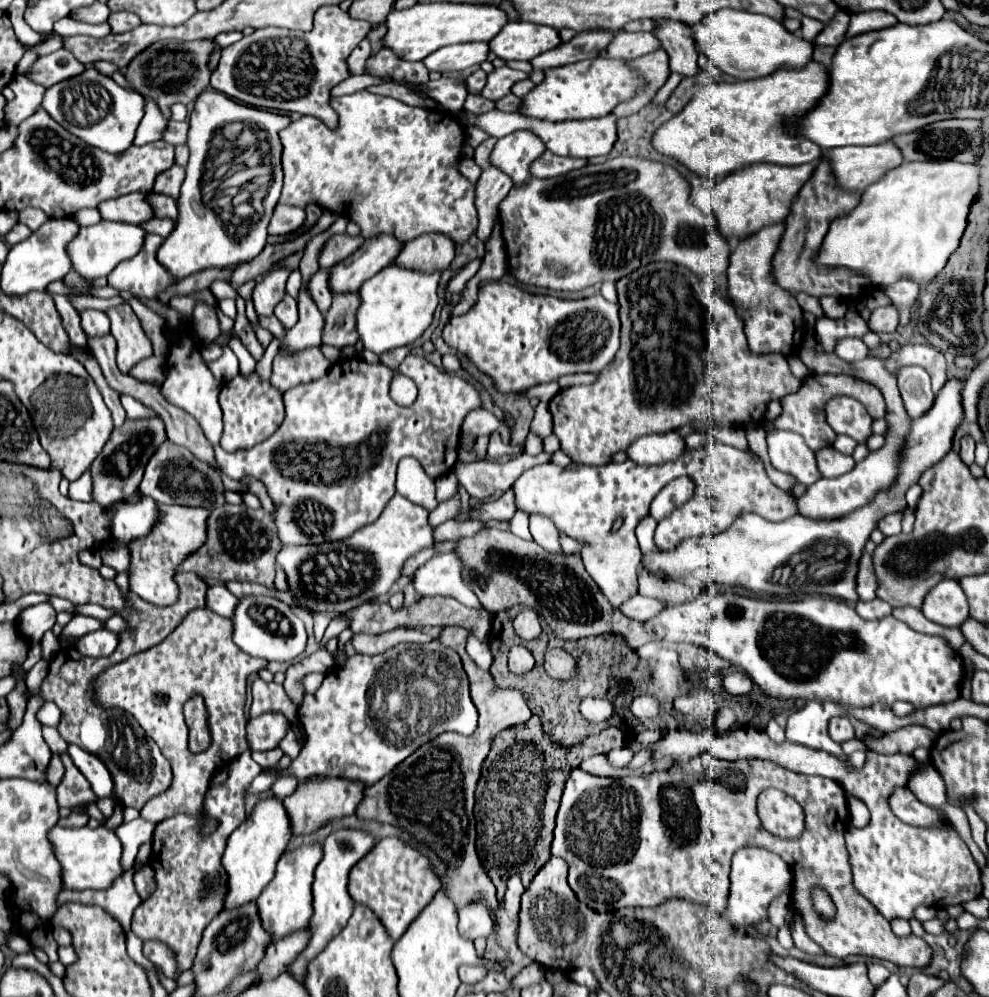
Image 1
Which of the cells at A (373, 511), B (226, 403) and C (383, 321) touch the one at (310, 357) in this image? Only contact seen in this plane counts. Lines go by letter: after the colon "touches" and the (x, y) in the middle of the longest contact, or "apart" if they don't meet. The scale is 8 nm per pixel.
A: touches (310, 381)
B: touches (275, 387)
C: apart

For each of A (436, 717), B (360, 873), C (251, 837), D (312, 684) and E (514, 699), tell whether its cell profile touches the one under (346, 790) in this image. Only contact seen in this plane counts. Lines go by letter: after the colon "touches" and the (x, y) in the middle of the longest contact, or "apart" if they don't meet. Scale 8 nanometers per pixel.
A: touches (334, 776)
B: apart
C: touches (288, 816)
D: apart
E: touches (360, 800)

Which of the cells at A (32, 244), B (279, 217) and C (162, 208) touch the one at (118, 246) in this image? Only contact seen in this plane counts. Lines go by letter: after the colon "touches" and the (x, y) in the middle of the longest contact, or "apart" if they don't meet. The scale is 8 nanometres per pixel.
A: touches (67, 248)
B: apart
C: apart

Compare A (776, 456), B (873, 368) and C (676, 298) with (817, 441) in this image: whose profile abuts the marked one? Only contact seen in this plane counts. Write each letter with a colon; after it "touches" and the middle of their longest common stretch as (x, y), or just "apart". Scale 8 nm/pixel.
A: touches (798, 433)
B: touches (860, 379)
C: touches (794, 392)

